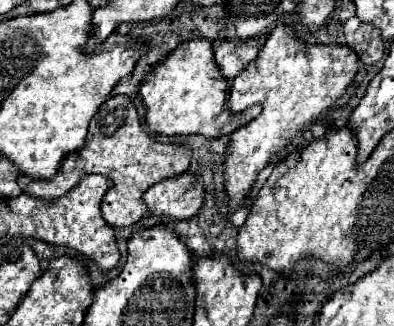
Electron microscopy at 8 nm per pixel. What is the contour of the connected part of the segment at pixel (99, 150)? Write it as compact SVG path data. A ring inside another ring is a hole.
M112 95L94 115L88 129L86 145L80 151L74 151L68 159L64 159L64 163L60 165L60 171L56 171L56 177L48 181L46 179L34 181L34 179L28 179L26 175L20 175L18 183L24 193L52 201L68 193L82 175L102 173L114 183L114 187L106 193L106 201L102 203L102 217L112 227L128 227L138 223L148 211L142 199L144 191L152 187L154 183L160 183L164 179L170 179L188 171L190 157L192 157L190 147L178 145L178 143L162 143L150 137L142 129L136 107L132 99L128 99L128 95Z

